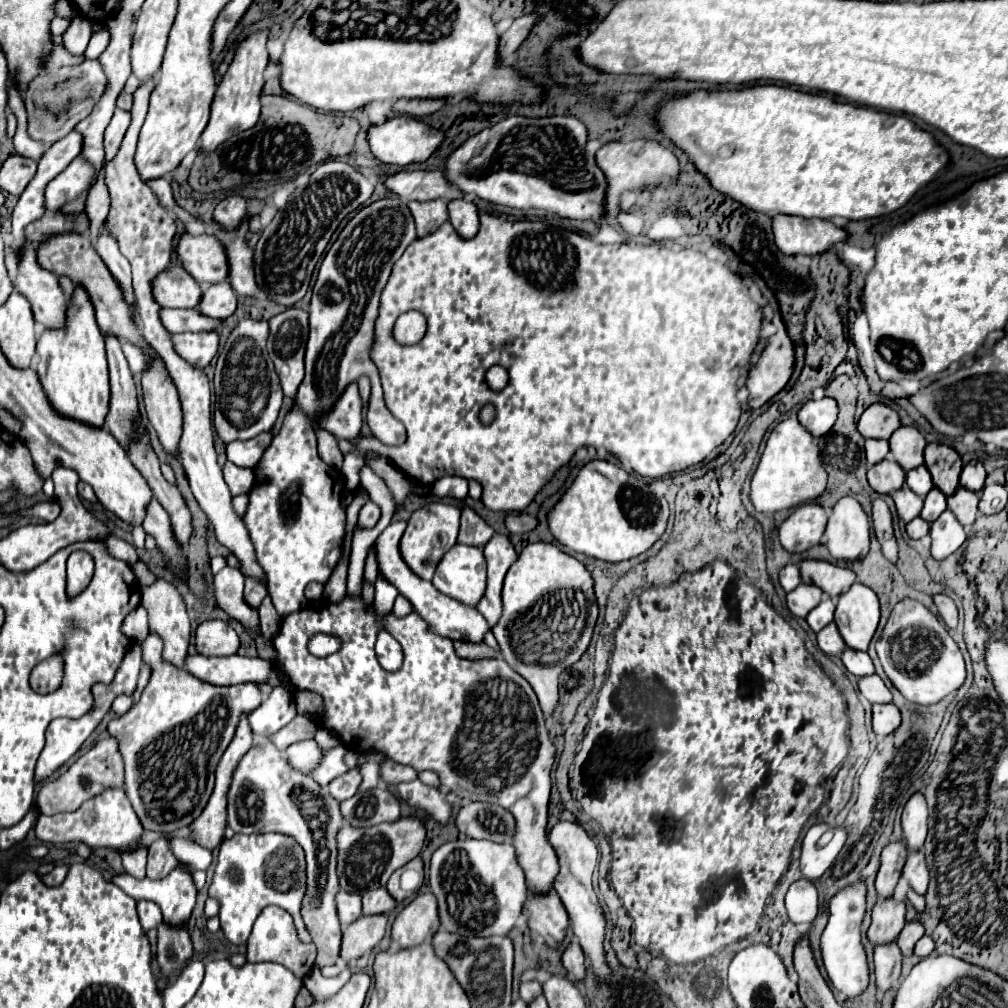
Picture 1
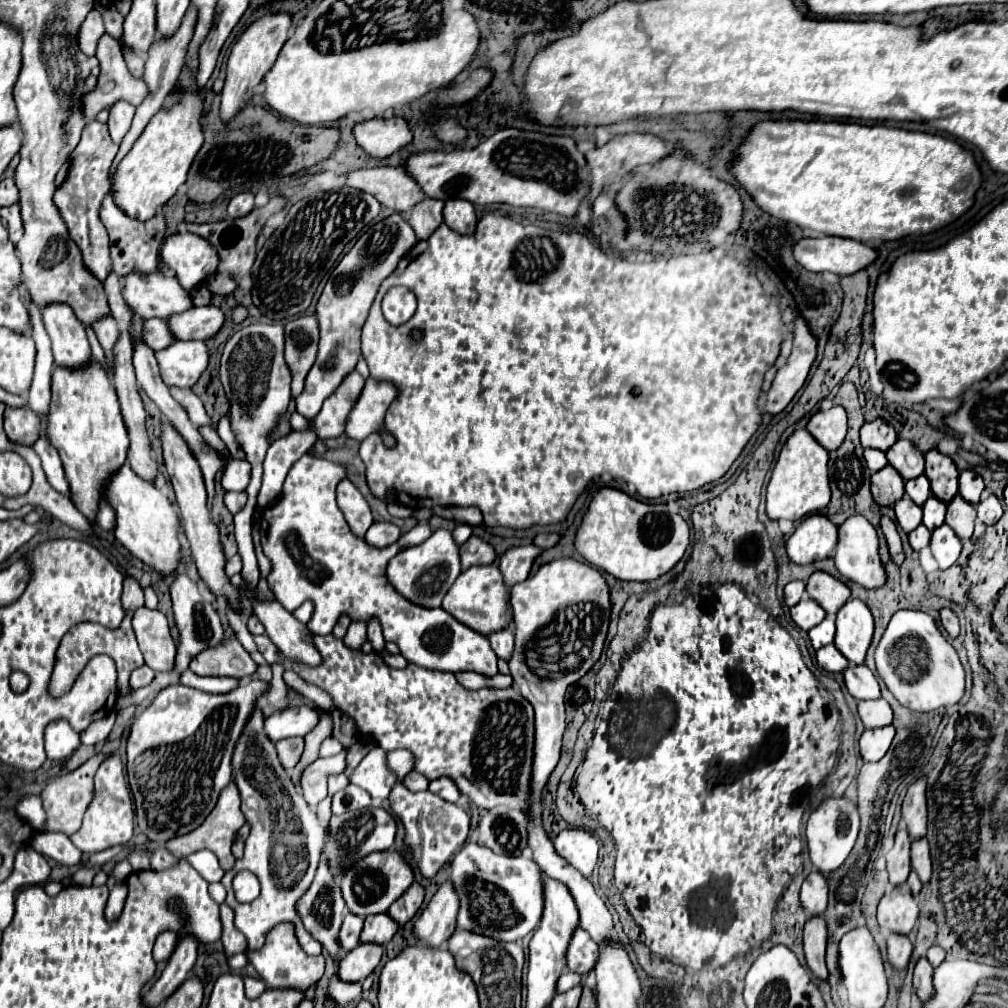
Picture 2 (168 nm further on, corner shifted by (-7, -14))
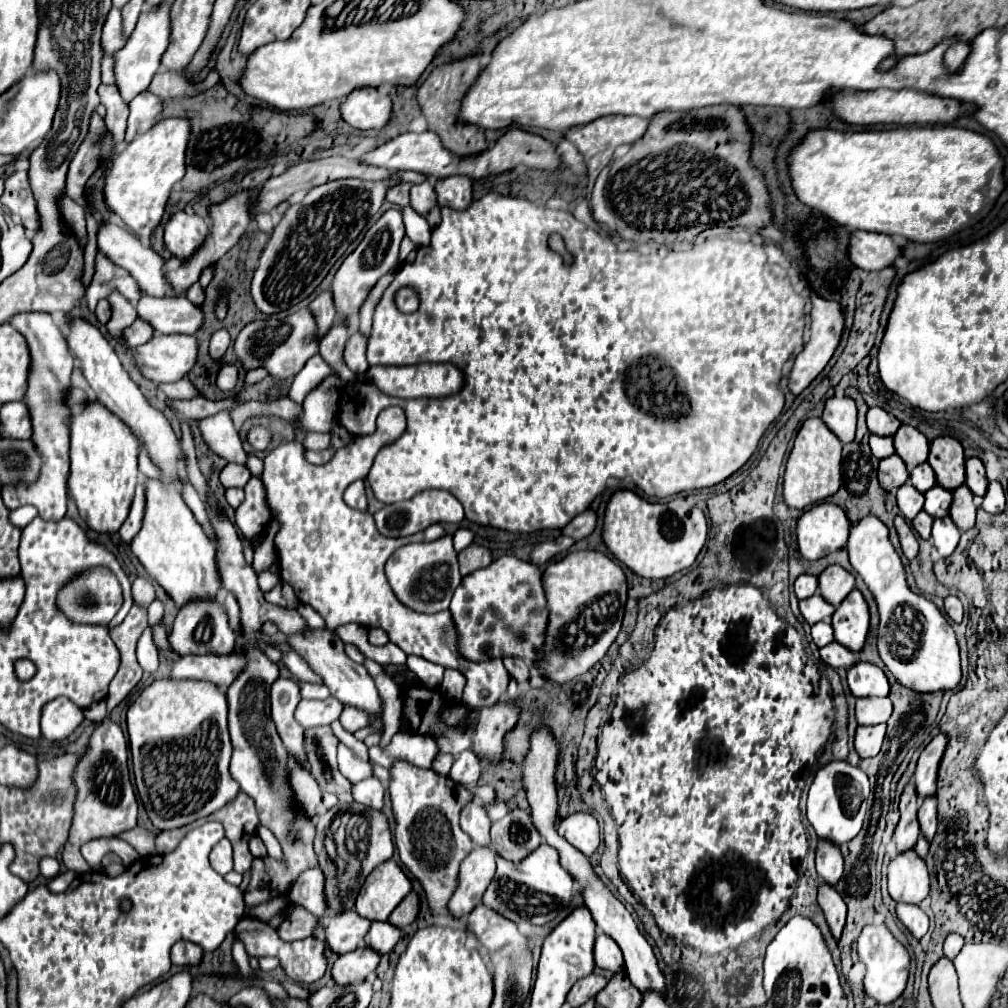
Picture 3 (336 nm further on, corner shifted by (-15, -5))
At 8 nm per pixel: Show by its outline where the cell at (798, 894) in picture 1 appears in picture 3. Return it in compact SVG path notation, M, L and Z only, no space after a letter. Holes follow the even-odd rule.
M821 839L817 841L817 873L829 885L835 885L839 881L839 877L843 875L843 855L839 845L831 845L831 841L821 841Z

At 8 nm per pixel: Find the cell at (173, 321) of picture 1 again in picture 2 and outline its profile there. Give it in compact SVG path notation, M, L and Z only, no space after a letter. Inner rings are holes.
M159 318L145 320L143 338L153 350L163 350L163 346L169 346L169 342L175 340L171 330L167 330L167 320L159 320Z

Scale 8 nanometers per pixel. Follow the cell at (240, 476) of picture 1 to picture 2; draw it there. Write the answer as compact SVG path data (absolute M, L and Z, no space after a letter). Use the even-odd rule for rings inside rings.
M227 492L225 494L225 506L233 514L237 514L245 506L245 502L247 502L247 492Z

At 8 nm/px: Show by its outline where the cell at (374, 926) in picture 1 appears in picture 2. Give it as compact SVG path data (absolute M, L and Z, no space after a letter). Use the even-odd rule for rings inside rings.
M359 944L355 950L349 950L339 960L339 978L343 982L359 982L365 980L379 964L383 956L383 946L379 944Z

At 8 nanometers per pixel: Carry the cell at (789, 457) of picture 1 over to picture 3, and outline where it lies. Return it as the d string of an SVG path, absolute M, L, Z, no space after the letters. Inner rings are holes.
M811 417L801 425L793 451L787 459L783 481L783 497L789 507L805 509L837 493L841 485L841 449L843 447L837 435L831 433L831 429L819 417Z

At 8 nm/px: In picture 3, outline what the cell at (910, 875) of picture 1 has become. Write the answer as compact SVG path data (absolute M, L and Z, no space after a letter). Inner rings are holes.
M925 797L919 807L921 833L931 841L937 829L937 797Z

